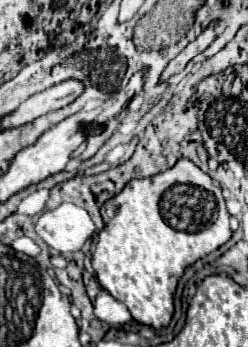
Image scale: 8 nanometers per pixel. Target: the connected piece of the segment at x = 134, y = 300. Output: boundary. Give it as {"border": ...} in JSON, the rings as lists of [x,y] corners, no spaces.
{"border":[[[180,159],[174,167],[146,179],[132,179],[126,187],[108,199],[102,209],[104,229],[98,233],[96,249],[92,253],[92,267],[98,283],[114,299],[124,303],[132,317],[148,327],[162,329],[170,323],[174,313],[174,291],[184,269],[200,257],[216,251],[232,237],[230,213],[226,211],[222,189],[192,161]]]}

